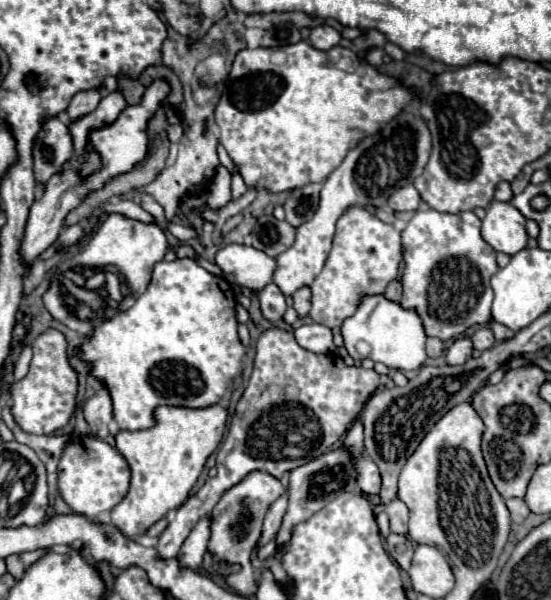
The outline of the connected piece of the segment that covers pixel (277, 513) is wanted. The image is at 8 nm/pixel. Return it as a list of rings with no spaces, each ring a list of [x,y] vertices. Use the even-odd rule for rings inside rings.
[[[287,493],[281,499],[277,499],[277,503],[273,503],[273,507],[269,507],[267,517],[263,521],[263,533],[261,533],[261,539],[257,543],[257,549],[267,545],[271,539],[275,539],[275,533],[279,531],[285,509],[287,509]]]

